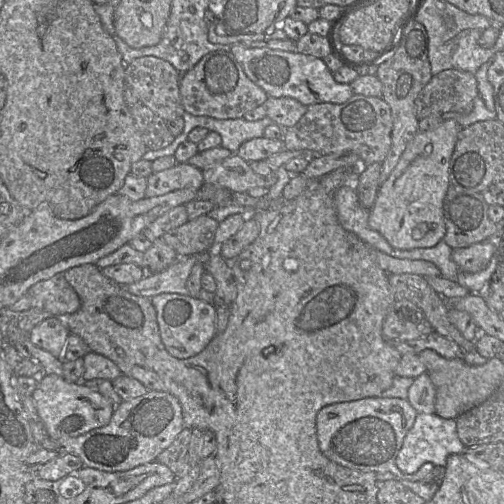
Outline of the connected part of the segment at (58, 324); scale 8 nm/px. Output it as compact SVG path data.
M49 317L31 330L29 340L61 361L61 352L70 334L60 318Z

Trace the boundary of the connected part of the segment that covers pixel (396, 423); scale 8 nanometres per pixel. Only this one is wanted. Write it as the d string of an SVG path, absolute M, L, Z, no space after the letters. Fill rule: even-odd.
M368 397L323 407L316 417L316 432L321 452L331 461L362 472L390 472L399 479L419 481L435 467L424 463L417 472L407 474L396 465L396 457L404 438L412 428L416 410L401 398Z

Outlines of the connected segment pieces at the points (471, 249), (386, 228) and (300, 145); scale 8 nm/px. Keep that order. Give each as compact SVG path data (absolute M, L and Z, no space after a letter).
M482 241L465 248L458 248L452 251L452 260L465 273L476 273L484 270L493 255L496 247L489 241Z
M444 120L433 130L418 132L388 179L379 186L368 224L393 248L430 248L443 240L446 233L443 203L450 186L449 164L461 129L455 120Z
M354 94L342 104L318 103L307 106L306 113L292 127L284 129L283 142L288 151L312 152L312 154L331 154L353 152L362 160L362 165L383 163L391 148L393 120L390 106L382 97L367 97Z

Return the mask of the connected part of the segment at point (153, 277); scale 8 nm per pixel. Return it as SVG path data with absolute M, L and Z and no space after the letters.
M205 256L179 257L170 267L160 273L147 273L140 281L122 285L136 296L153 298L159 294L188 295L186 282L196 263Z

